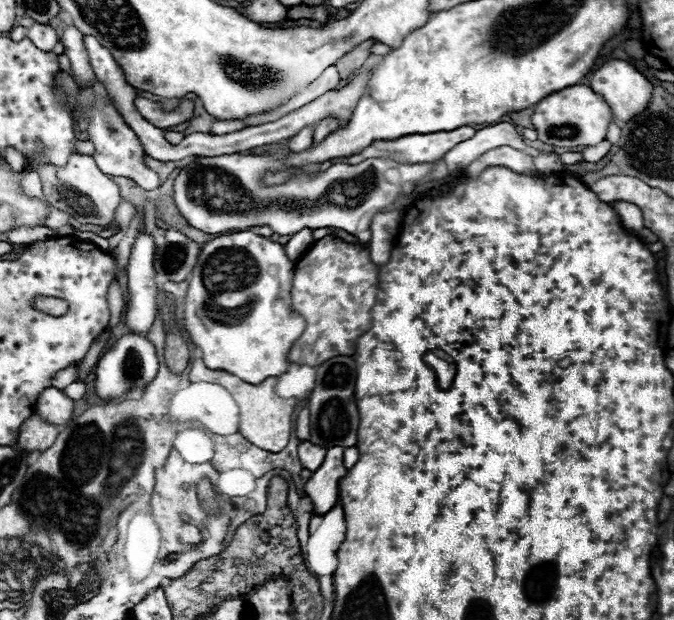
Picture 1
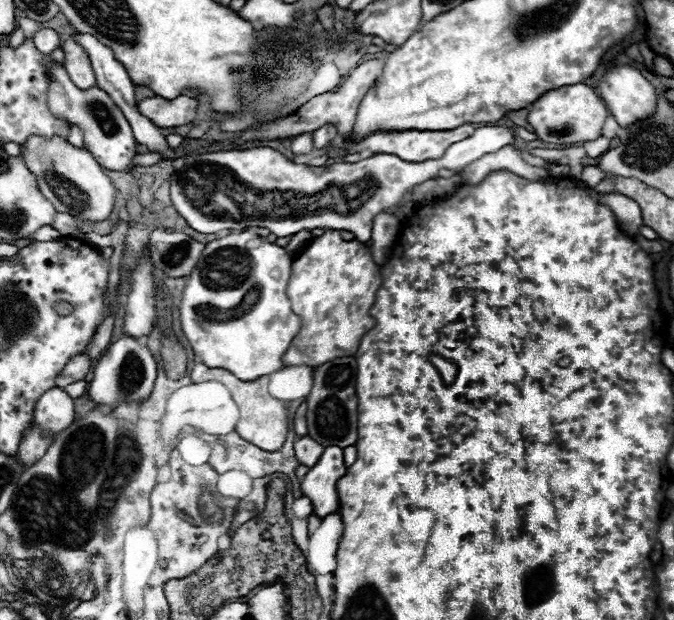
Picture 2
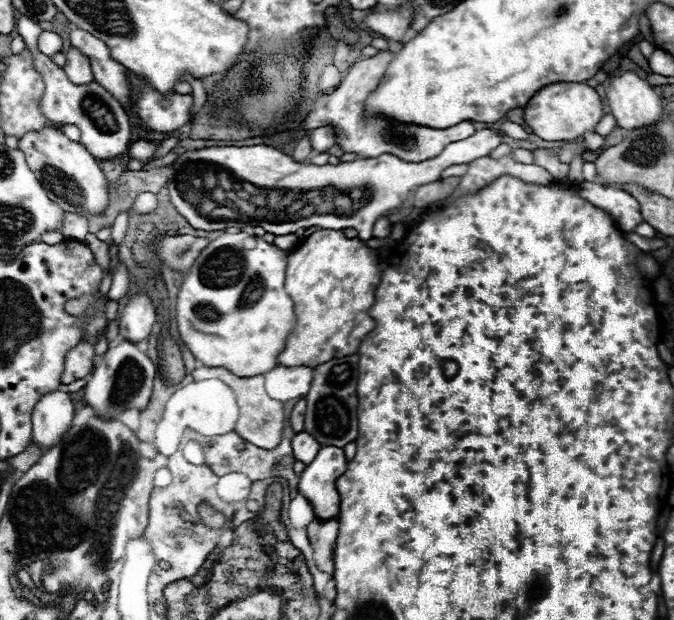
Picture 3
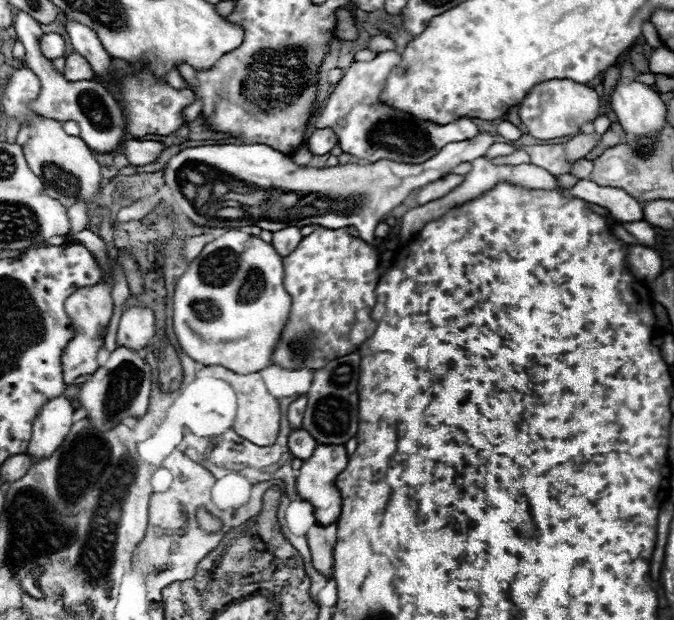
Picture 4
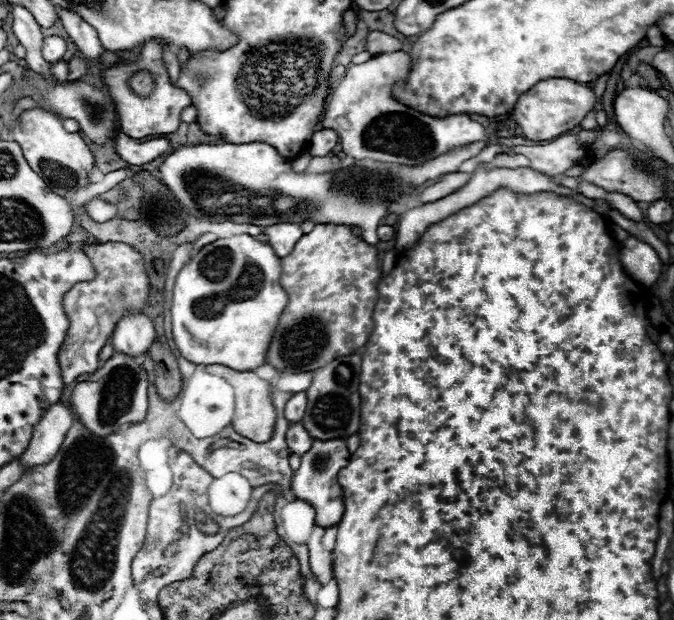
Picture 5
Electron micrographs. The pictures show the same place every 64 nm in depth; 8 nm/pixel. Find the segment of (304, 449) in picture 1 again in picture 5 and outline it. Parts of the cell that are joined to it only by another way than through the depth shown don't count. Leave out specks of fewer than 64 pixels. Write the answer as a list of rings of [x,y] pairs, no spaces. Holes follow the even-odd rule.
[[[292,422],[286,432],[286,442],[294,454],[302,456],[304,452],[310,450],[314,438],[308,434],[308,430],[302,426],[302,422]]]

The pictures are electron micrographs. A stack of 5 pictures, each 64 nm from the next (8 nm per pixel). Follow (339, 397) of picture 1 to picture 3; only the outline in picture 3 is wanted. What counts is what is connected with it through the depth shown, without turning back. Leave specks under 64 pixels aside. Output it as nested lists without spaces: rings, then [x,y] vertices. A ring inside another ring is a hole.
[[[358,354],[334,358],[318,368],[314,368],[314,378],[310,392],[306,394],[306,414],[304,430],[312,434],[322,446],[344,448],[348,442],[354,442],[358,436],[358,418],[356,418],[356,382],[358,382]]]

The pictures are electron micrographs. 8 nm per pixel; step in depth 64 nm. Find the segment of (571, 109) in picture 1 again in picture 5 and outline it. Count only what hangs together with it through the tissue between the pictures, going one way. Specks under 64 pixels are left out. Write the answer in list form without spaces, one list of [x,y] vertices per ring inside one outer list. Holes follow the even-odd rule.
[[[548,78],[538,82],[518,98],[512,108],[512,116],[522,130],[522,136],[530,140],[552,140],[578,126],[588,110],[594,108],[594,102],[596,96],[588,88],[588,84],[578,84],[568,78]]]

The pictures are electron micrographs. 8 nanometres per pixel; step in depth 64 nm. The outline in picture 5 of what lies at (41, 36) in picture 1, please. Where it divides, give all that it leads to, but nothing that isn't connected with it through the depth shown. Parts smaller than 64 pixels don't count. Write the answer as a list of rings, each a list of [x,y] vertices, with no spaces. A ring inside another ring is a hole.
[[[48,36],[48,38],[44,38],[42,58],[46,58],[46,62],[54,64],[54,62],[62,60],[64,54],[66,54],[66,40],[62,40],[60,36]]]

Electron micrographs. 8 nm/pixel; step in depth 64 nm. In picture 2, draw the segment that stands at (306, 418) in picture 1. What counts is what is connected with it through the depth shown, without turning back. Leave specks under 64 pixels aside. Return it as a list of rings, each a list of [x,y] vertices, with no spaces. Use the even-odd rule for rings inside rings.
[[[302,402],[298,406],[298,410],[294,412],[294,418],[292,418],[292,426],[294,426],[294,432],[298,436],[304,436],[308,430],[306,430],[306,404]]]

